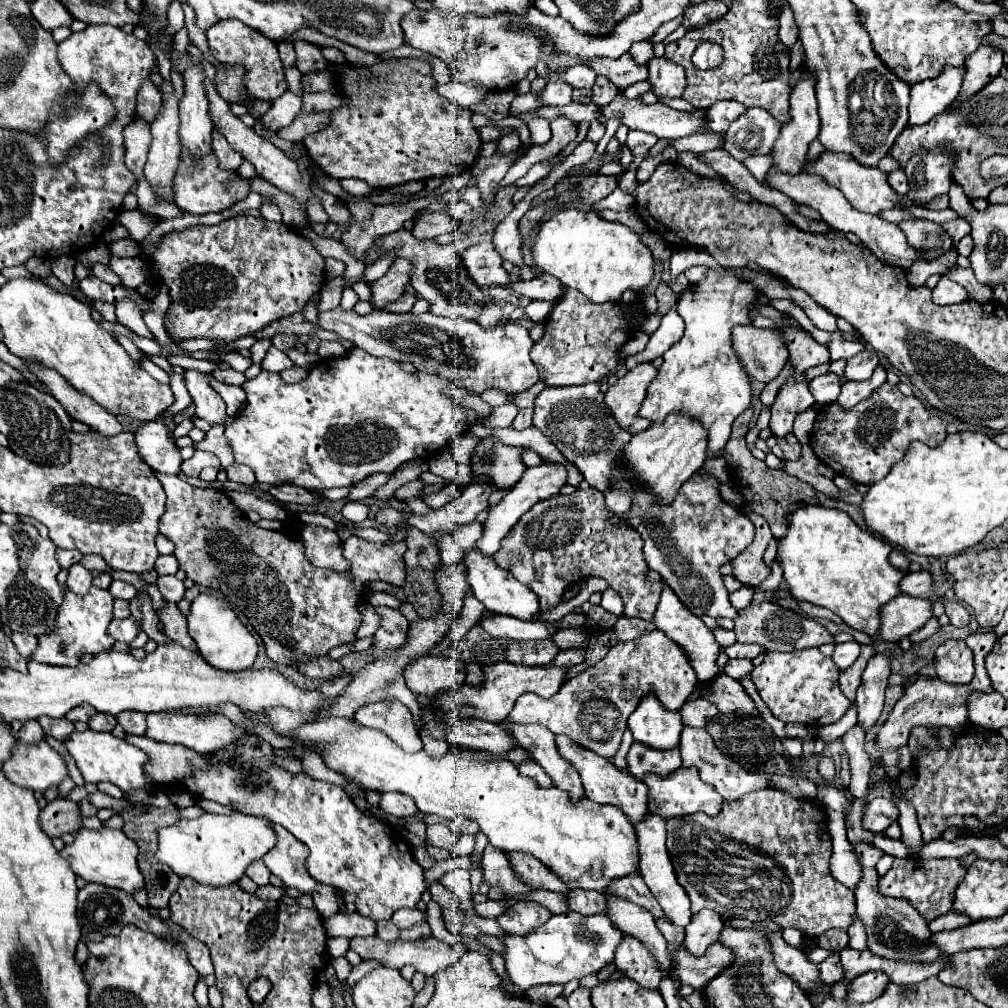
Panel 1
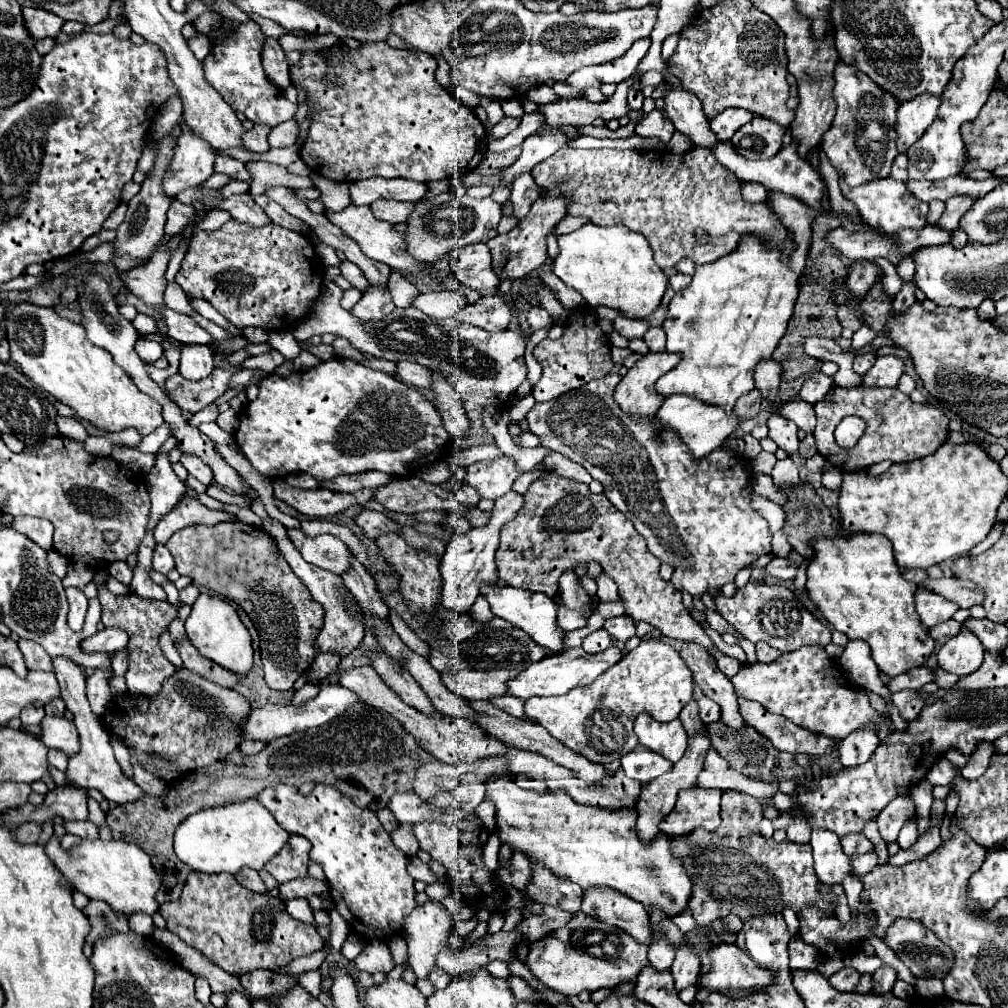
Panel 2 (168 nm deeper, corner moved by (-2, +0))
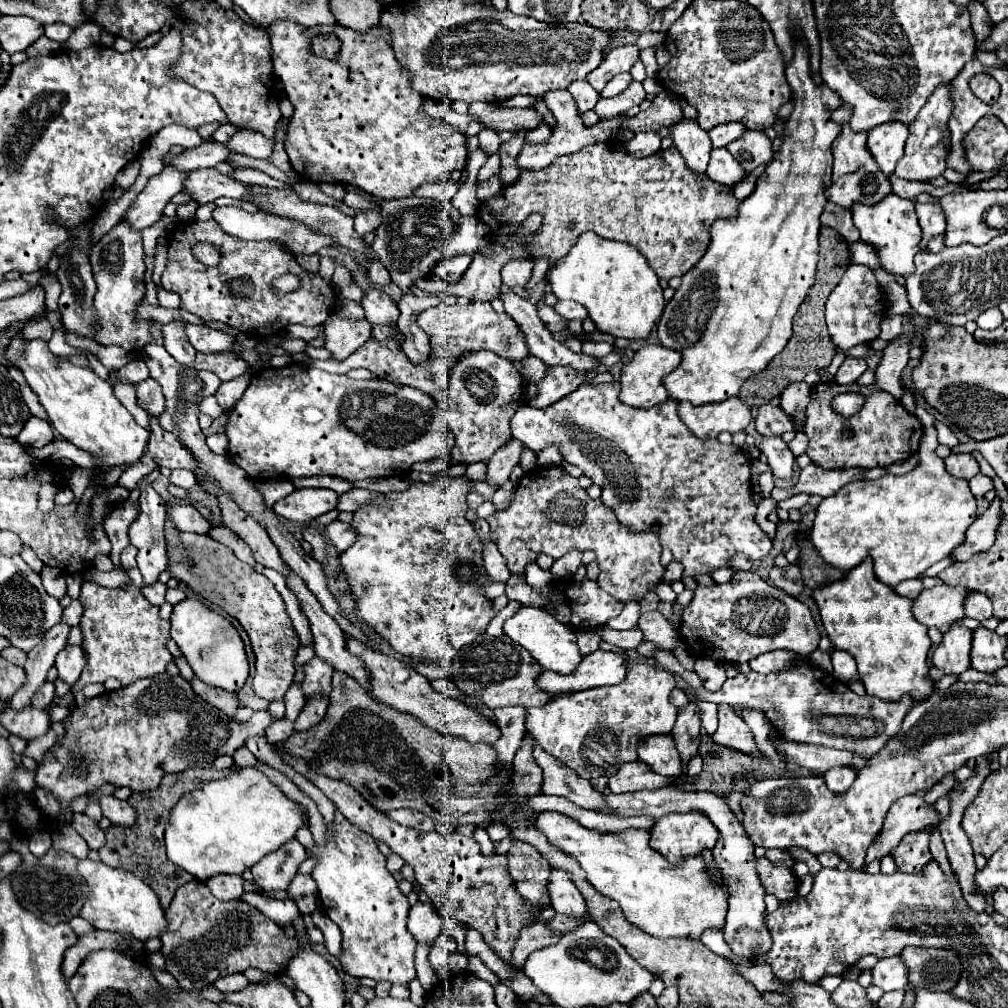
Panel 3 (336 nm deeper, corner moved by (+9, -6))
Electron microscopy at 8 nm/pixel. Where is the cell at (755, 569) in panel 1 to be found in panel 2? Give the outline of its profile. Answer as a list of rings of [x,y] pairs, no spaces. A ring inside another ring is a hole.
[[[772,558],[764,570],[778,580],[794,580],[794,576],[796,576],[796,564],[792,560],[784,560],[784,558]]]

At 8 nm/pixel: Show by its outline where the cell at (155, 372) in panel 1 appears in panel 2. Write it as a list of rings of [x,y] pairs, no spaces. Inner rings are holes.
[[[216,368],[202,382],[190,382],[180,374],[174,374],[166,380],[166,388],[170,398],[178,404],[180,410],[194,414],[206,408],[208,404],[216,402],[216,398],[220,398],[228,390],[230,378],[232,378],[232,372],[224,368]]]

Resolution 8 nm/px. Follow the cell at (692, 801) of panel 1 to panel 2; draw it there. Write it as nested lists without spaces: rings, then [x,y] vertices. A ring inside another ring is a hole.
[[[692,786],[678,794],[674,810],[660,822],[660,830],[668,836],[690,834],[696,828],[716,832],[720,826],[720,796],[718,788]]]

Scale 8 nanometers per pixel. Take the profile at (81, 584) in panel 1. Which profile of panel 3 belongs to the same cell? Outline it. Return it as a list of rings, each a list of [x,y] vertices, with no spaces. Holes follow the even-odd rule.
[[[59,622],[55,624],[55,628],[51,628],[43,640],[27,654],[27,662],[25,662],[25,672],[27,672],[27,682],[21,690],[17,690],[17,694],[11,698],[9,706],[19,710],[25,708],[27,704],[31,704],[31,696],[37,692],[39,684],[45,682],[47,670],[55,664],[55,656],[65,648],[67,644],[67,634],[69,634],[69,626]]]

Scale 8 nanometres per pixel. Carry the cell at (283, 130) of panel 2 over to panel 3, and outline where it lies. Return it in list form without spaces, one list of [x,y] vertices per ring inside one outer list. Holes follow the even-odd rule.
[[[249,128],[237,130],[231,138],[227,148],[231,152],[239,152],[253,158],[269,158],[273,154],[273,142],[267,140],[261,132],[251,132]]]

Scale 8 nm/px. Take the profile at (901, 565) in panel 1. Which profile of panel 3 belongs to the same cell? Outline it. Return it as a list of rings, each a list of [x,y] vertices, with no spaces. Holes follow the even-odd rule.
[[[915,578],[915,580],[903,580],[903,584],[897,584],[893,590],[895,590],[899,596],[907,596],[907,598],[915,600],[915,598],[923,592],[923,584],[921,584],[919,578]]]

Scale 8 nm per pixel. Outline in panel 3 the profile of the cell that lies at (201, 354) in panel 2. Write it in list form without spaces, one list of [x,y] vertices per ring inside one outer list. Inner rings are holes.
[[[173,320],[169,324],[161,326],[163,332],[163,346],[165,350],[183,366],[191,366],[195,360],[195,348],[187,340],[187,334],[183,332],[183,320]]]

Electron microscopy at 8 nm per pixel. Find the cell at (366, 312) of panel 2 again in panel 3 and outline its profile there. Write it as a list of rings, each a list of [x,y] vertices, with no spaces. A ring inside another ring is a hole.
[[[331,316],[325,324],[325,348],[333,360],[345,360],[371,336],[371,324],[363,320],[343,320]]]

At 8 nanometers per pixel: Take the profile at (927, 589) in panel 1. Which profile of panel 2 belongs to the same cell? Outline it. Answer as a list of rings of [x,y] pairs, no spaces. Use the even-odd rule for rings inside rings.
[[[926,578],[922,584],[926,590],[934,590],[944,598],[954,600],[960,608],[970,608],[974,604],[982,604],[982,590],[970,580],[958,578]]]

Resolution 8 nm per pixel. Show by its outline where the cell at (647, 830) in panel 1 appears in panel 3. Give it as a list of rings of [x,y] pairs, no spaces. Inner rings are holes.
[[[691,700],[687,704],[687,708],[679,708],[679,716],[677,722],[671,730],[671,736],[677,744],[677,750],[683,758],[683,762],[687,764],[699,750],[699,728],[701,728],[701,720],[699,720],[699,708],[697,702]]]

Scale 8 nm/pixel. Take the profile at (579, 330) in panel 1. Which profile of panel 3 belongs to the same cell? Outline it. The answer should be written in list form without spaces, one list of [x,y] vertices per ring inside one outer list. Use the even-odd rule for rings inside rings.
[[[553,366],[553,368],[549,368],[549,374],[541,382],[537,382],[539,394],[529,404],[535,408],[547,408],[549,404],[553,404],[553,402],[561,400],[563,396],[567,396],[569,392],[577,390],[585,380],[587,380],[585,372],[577,372],[577,370],[565,368],[565,366]]]

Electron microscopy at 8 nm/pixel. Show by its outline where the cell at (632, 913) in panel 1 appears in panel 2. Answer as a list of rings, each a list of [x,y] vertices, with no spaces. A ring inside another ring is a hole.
[[[590,888],[582,894],[582,912],[588,916],[606,922],[608,926],[616,926],[626,930],[638,942],[652,942],[650,916],[642,902],[634,902],[626,898],[626,894],[618,894],[618,890],[610,888]]]

